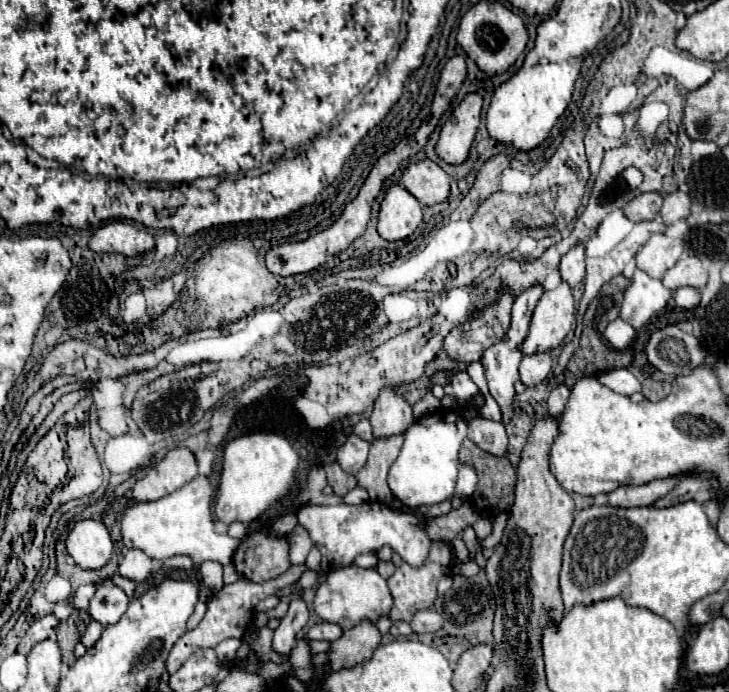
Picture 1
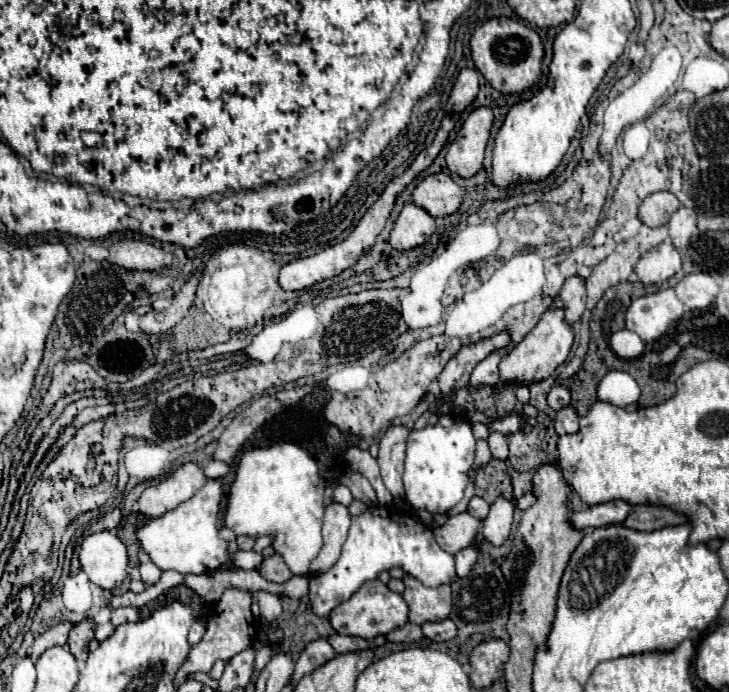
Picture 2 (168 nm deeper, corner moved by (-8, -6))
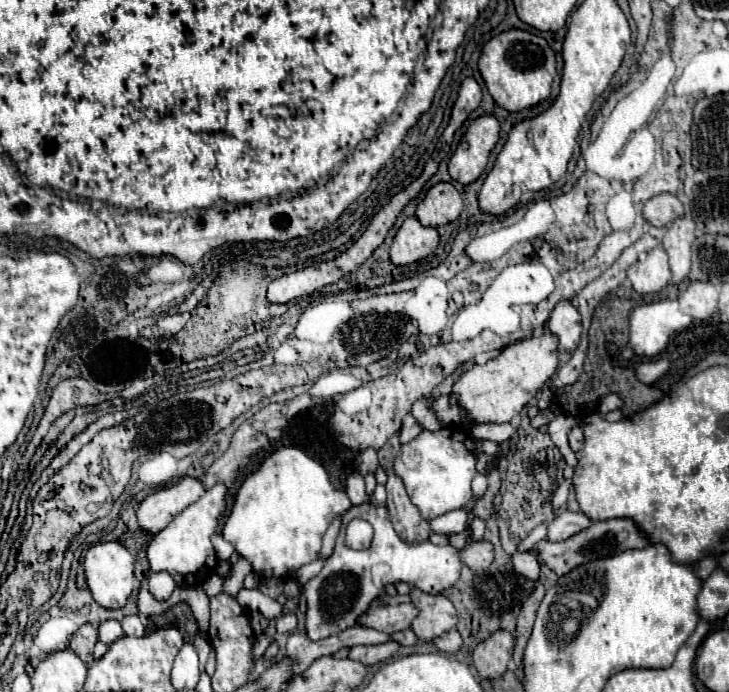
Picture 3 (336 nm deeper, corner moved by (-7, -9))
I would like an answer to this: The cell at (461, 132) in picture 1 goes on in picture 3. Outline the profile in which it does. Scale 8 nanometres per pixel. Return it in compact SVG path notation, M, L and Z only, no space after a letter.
M479 116L473 120L449 160L449 174L459 184L475 182L487 168L489 154L499 140L499 122L495 116Z

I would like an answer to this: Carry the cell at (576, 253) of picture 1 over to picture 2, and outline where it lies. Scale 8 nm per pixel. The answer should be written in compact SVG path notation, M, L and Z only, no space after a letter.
M574 275L570 279L566 279L562 291L560 291L560 301L566 309L566 321L574 323L580 319L580 315L584 313L586 307L586 287L584 287L584 279Z

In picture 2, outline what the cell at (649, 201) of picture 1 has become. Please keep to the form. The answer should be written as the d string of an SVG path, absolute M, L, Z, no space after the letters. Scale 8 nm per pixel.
M652 193L642 201L638 209L638 217L648 227L660 227L668 223L670 215L678 207L680 207L680 201L672 193Z

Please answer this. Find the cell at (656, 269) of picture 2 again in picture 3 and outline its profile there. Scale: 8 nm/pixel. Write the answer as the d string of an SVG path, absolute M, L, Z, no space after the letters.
M659 246L641 256L641 260L627 270L627 278L631 280L633 290L639 294L653 294L663 290L671 282L665 250Z

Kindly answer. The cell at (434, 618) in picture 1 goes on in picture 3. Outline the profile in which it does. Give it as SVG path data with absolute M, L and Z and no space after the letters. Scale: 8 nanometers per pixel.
M449 630L449 632L445 632L443 636L435 638L435 646L437 646L441 652L447 652L447 654L457 652L457 650L461 648L461 644L463 644L463 640L461 640L461 636L459 636L457 630Z

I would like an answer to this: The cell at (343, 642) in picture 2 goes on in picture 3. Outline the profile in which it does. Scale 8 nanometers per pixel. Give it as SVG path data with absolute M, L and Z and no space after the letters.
M393 640L379 644L379 646L353 646L349 652L349 658L357 660L365 666L373 666L377 662L383 662L383 660L395 656L399 652L399 648L401 648L401 644L393 642Z

